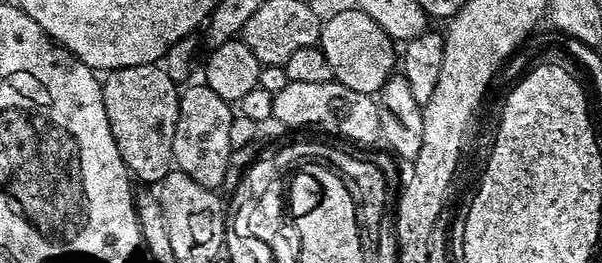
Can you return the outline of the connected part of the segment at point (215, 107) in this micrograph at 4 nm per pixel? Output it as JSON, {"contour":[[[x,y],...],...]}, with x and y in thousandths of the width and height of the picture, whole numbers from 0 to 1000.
{"contour":[[[341,312],[312,316],[297,357],[297,445],[287,494],[287,624],[321,692],[342,715],[369,719],[377,684],[380,601],[387,567],[380,555],[380,464],[385,399],[360,357]]]}

